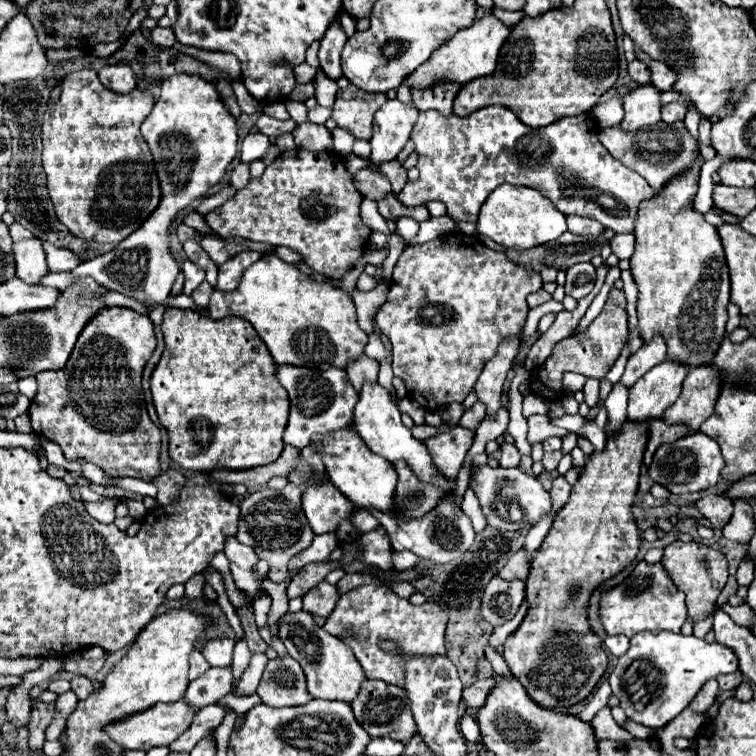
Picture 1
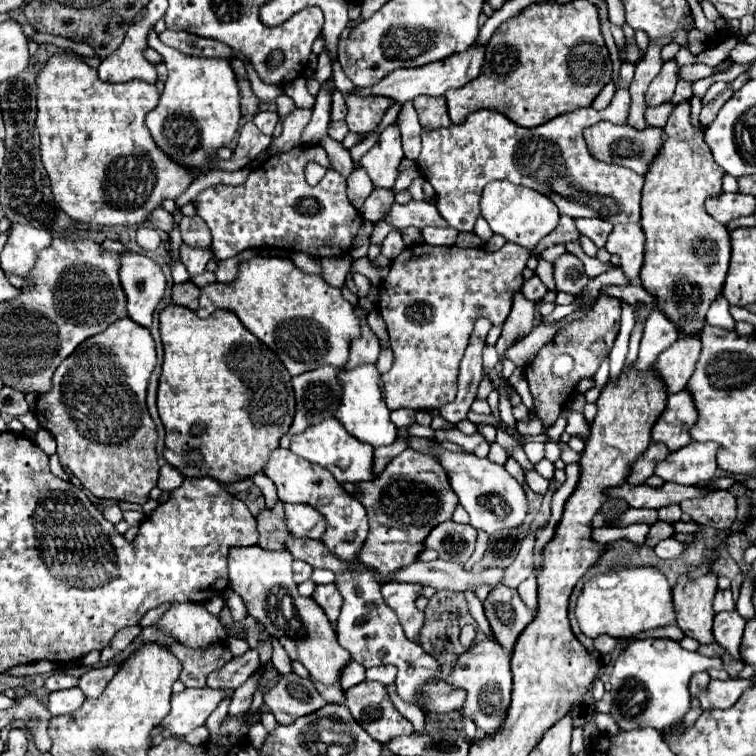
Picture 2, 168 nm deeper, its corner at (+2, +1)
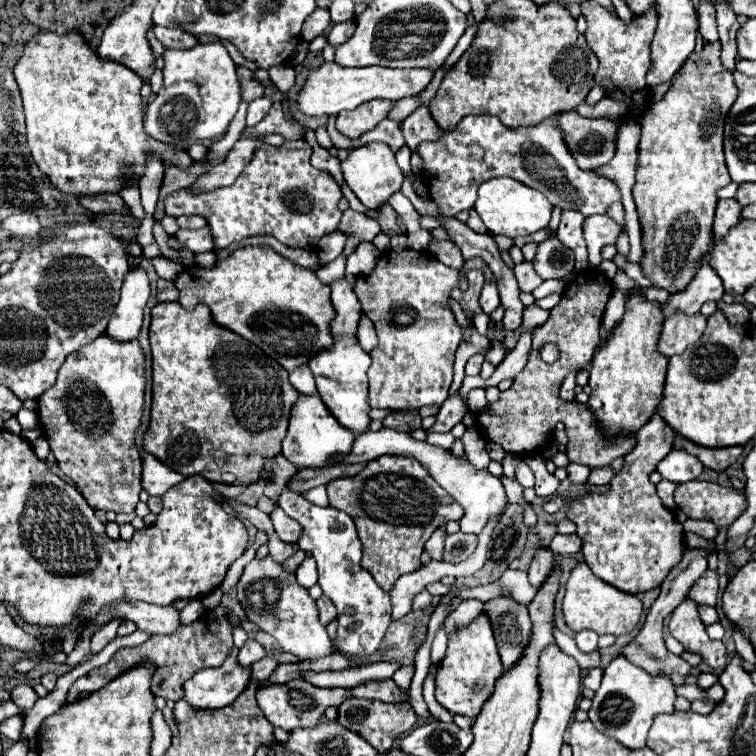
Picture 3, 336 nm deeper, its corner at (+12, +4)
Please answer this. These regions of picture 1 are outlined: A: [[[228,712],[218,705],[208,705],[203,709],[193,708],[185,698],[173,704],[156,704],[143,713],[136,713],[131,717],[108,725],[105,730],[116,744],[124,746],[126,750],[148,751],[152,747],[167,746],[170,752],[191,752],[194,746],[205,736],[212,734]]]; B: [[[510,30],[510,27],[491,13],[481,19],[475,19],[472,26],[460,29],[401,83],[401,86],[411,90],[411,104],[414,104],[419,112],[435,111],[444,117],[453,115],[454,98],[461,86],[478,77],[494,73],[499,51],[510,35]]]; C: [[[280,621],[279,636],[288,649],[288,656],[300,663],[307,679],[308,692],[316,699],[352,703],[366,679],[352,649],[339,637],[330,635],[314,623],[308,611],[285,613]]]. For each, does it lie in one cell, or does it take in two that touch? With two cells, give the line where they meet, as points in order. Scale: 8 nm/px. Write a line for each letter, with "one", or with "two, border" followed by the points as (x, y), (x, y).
A: two, border (199, 709), (192, 718), (191, 724), (167, 746)
B: two, border (460, 86), (456, 82), (440, 82), (428, 87), (414, 87), (411, 90)
C: one

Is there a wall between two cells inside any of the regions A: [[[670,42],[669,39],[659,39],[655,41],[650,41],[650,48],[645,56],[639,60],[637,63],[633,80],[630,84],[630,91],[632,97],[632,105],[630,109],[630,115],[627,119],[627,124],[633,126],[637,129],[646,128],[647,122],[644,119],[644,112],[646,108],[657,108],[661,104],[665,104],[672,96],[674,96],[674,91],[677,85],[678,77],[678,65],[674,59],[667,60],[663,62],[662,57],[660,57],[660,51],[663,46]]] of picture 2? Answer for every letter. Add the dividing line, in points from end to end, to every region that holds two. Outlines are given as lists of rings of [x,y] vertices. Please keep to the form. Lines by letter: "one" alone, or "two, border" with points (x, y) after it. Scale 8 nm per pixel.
A: two, border (663, 62), (659, 71), (649, 82), (645, 90), (644, 104), (647, 107)

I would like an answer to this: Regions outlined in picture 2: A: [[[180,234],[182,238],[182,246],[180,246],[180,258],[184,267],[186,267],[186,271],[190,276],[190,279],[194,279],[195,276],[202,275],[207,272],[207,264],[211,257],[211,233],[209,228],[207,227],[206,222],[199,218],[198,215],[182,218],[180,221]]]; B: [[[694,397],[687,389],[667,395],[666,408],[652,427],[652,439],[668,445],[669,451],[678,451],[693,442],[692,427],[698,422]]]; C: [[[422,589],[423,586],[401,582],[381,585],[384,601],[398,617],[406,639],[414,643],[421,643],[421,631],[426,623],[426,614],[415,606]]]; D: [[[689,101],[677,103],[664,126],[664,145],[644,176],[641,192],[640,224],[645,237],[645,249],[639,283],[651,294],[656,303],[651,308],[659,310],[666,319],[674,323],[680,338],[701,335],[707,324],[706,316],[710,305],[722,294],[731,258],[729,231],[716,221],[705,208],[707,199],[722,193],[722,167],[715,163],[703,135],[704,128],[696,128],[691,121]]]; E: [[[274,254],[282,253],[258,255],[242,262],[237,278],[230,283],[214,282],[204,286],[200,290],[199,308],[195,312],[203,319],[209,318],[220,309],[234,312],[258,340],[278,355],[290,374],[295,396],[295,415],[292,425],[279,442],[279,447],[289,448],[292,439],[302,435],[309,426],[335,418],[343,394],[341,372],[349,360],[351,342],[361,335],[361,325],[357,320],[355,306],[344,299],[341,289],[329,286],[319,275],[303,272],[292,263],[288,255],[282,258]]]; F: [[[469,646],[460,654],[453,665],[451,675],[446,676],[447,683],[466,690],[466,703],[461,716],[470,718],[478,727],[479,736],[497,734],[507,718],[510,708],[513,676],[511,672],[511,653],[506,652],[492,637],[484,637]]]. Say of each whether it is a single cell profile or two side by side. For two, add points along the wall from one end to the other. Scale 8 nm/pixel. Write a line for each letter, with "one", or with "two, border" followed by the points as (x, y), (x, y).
A: two, border (183, 243), (192, 247), (210, 247)
B: one
C: one
D: one
E: two, border (342, 368), (330, 364), (319, 365), (291, 377)
F: one

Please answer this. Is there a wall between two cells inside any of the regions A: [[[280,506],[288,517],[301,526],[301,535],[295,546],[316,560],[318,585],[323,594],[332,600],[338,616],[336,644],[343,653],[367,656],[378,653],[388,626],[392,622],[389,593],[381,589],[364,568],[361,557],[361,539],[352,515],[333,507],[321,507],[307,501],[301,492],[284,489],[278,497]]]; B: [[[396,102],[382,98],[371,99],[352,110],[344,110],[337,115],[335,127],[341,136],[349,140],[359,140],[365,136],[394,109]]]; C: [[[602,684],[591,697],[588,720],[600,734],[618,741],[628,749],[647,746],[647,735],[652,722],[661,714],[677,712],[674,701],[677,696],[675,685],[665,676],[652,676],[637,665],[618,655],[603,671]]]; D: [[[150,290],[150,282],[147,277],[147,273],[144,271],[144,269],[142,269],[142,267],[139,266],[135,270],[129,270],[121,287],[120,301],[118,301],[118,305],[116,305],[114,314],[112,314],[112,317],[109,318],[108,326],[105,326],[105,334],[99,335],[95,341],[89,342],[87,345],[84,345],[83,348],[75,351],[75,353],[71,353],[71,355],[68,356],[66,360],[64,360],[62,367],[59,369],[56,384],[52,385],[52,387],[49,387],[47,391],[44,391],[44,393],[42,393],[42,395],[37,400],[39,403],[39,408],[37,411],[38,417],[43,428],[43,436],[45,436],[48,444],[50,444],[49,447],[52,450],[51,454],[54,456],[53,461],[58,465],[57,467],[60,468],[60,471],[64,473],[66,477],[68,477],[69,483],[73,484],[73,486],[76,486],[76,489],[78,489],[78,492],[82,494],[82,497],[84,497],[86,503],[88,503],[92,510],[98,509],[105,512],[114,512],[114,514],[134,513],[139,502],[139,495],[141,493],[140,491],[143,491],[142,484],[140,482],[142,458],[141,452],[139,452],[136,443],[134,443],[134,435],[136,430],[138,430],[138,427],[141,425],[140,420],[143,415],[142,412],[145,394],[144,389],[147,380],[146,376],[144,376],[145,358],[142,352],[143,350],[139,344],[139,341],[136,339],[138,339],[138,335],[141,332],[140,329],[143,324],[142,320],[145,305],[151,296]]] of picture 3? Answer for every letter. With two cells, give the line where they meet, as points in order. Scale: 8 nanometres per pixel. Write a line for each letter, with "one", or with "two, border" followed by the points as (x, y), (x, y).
A: one
B: one
C: one
D: two, border (104, 335), (119, 343), (135, 340)

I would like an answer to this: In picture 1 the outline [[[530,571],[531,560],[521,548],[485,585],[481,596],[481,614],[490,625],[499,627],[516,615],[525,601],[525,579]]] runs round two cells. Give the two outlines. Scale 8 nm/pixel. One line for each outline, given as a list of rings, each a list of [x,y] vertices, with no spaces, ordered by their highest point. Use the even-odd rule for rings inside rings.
[[[521,548],[517,550],[515,554],[510,556],[509,561],[505,562],[502,569],[497,570],[497,577],[505,579],[506,581],[512,581],[519,579],[525,581],[531,571],[531,560],[527,558],[526,551]]]
[[[495,575],[488,585],[485,585],[481,596],[482,617],[493,627],[499,627],[512,620],[523,601],[525,581],[506,581]]]

